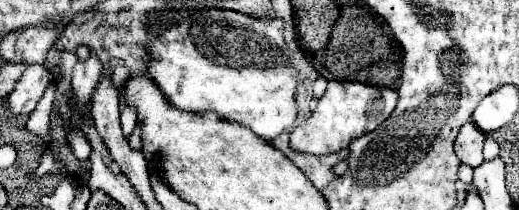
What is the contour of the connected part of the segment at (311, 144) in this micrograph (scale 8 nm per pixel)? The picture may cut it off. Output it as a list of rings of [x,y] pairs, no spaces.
[[[328,82],[326,94],[318,100],[316,112],[302,122],[292,134],[290,144],[294,150],[308,154],[330,154],[344,150],[352,140],[376,130],[396,108],[398,92],[390,88],[368,86],[360,82]]]

